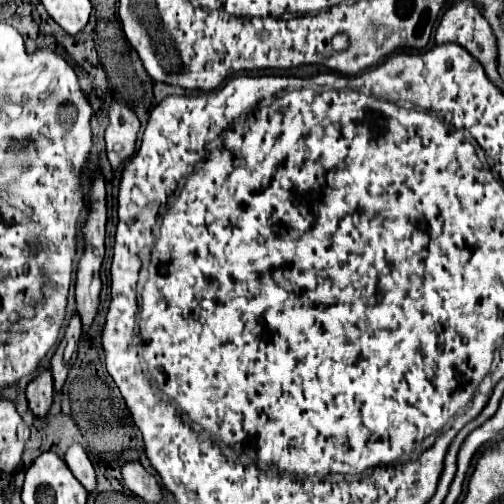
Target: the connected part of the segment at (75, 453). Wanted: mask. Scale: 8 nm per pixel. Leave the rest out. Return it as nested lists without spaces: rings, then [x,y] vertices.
[[[72,443],[68,449],[66,449],[66,455],[64,455],[70,471],[74,473],[74,477],[86,487],[86,491],[94,491],[96,487],[96,477],[94,477],[94,467],[84,451],[84,447],[80,443]]]

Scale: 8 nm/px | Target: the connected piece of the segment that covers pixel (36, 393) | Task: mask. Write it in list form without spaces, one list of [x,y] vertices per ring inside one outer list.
[[[40,369],[40,373],[26,387],[26,399],[34,415],[44,417],[44,413],[48,413],[48,405],[52,403],[52,393],[54,393],[52,371]]]

